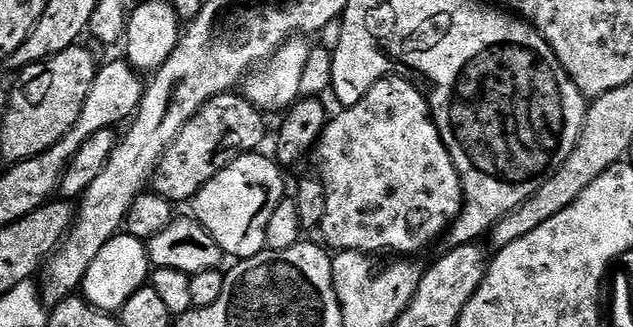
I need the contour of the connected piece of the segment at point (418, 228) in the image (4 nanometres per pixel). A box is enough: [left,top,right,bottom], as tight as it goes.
[314,77,464,255]

